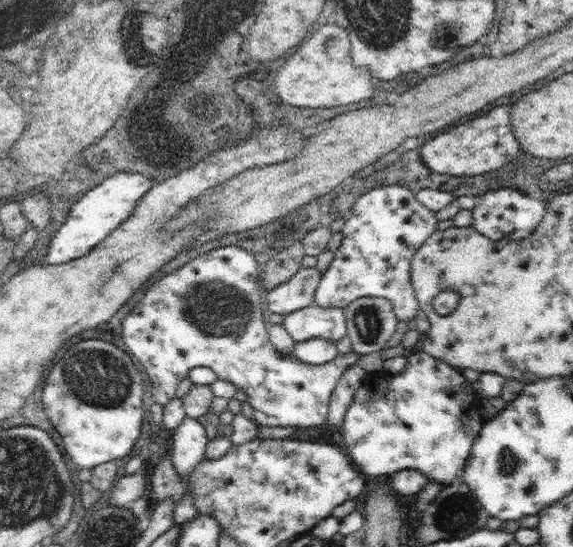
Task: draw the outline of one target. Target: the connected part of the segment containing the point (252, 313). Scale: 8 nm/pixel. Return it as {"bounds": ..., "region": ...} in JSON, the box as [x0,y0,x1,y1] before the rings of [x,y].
{"bounds":[122,245,362,427],"region":[[[228,245],[214,249],[204,257],[192,259],[178,271],[156,280],[144,297],[122,321],[122,339],[134,361],[139,361],[152,382],[155,403],[166,405],[176,395],[176,387],[192,369],[209,368],[217,379],[230,381],[248,395],[253,415],[259,426],[314,427],[326,425],[329,401],[342,374],[362,356],[350,351],[337,355],[324,365],[304,363],[294,355],[284,355],[267,338],[269,325],[262,319],[260,275],[257,258],[240,247]]]}

